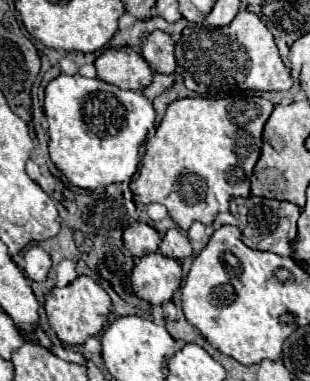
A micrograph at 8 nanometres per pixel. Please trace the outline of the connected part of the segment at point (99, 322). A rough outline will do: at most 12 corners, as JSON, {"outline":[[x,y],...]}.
{"outline":[[86,275],[44,303],[66,345],[82,345],[108,323],[112,301]]}

